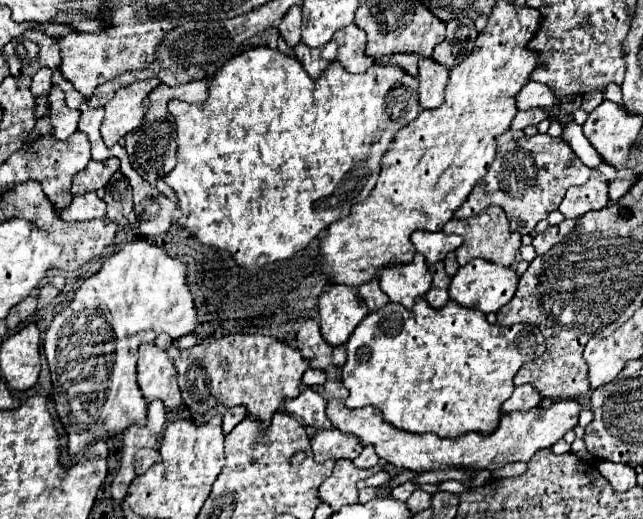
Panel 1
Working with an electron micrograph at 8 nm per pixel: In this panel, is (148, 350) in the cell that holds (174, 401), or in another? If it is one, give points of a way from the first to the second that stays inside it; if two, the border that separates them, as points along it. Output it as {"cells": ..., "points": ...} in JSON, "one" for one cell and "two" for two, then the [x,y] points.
{"cells":"one","points":[[162,380]]}

